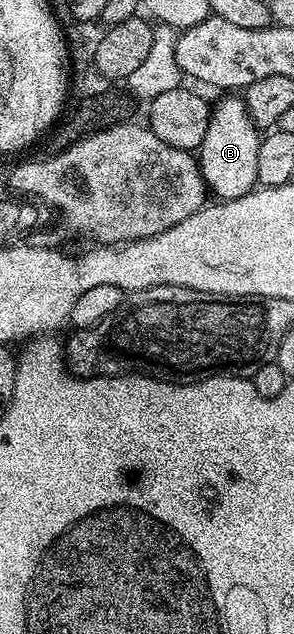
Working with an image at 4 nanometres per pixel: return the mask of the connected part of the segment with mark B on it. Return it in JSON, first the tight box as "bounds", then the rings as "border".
{"bounds":[197,98,261,200],"border":[[[242,98],[223,99],[211,109],[209,129],[205,129],[205,141],[201,141],[197,152],[199,172],[207,182],[207,190],[216,200],[236,199],[245,197],[245,193],[255,190],[259,178],[257,177],[257,149],[261,138],[260,128],[256,127],[253,117],[249,117],[247,105]]]}

